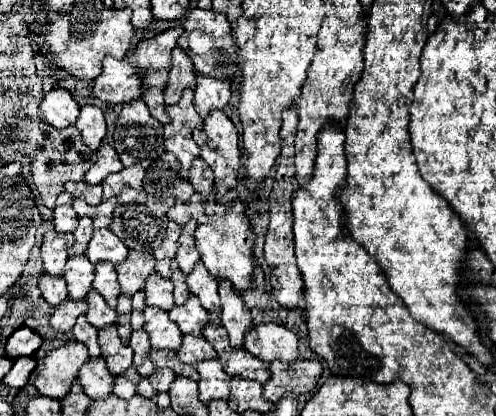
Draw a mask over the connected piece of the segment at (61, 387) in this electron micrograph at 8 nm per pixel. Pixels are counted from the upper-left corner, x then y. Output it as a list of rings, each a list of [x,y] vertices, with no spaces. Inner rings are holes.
[[[75,340],[61,344],[41,360],[39,374],[35,376],[35,388],[43,396],[57,398],[57,400],[63,398],[71,382],[77,378],[79,368],[87,360],[89,354],[83,344],[77,344]]]

